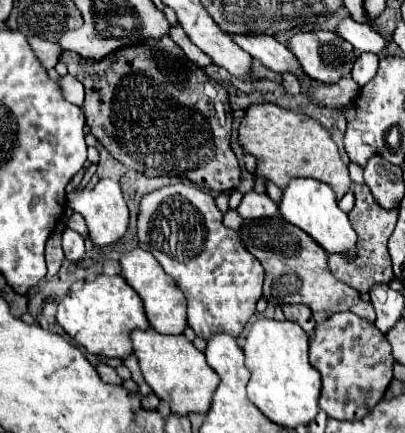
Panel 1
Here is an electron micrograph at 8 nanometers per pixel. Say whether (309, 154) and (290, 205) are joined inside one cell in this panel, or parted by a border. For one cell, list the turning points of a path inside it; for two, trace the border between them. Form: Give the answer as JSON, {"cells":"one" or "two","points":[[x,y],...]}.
{"cells":"two","points":[[283,189],[285,189],[289,185],[289,182],[291,180],[299,178],[312,178],[331,186],[332,191],[335,193],[336,199],[338,201]]}

